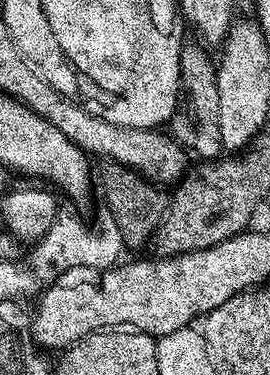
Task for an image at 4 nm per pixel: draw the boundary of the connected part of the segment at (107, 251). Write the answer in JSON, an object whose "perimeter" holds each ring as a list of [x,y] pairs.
{"perimeter":[[[65,204],[59,206],[56,215],[53,217],[52,226],[48,227],[48,231],[45,232],[45,235],[40,237],[38,241],[31,246],[32,251],[24,261],[30,271],[32,271],[33,276],[35,276],[40,289],[51,285],[60,274],[63,274],[64,271],[71,270],[72,267],[84,265],[92,267],[95,271],[101,271],[110,268],[121,258],[119,255],[121,251],[124,251],[124,246],[120,229],[116,226],[116,219],[112,217],[112,213],[109,209],[105,207],[99,209],[96,224],[90,225],[86,223],[85,219],[78,213],[74,206]]]}

